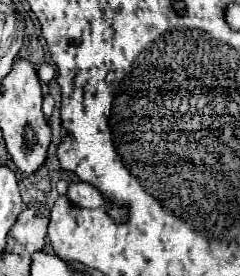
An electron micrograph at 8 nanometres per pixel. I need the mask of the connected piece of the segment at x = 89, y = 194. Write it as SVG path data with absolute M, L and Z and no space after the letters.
M70 183L68 187L68 199L74 201L78 207L102 207L106 201L104 197L98 193L96 187L88 185L88 183Z

